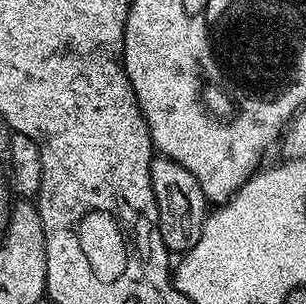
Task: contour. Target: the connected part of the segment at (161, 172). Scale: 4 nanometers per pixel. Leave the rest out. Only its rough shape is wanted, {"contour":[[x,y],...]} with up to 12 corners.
{"contour":[[154,155],[159,234],[184,254],[203,234],[207,201],[195,174]]}

